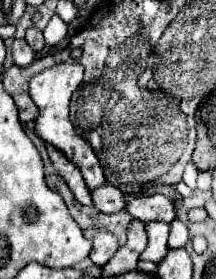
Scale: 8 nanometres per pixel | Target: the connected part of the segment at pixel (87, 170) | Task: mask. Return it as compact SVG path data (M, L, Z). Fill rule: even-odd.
M61 63L61 65L55 65L55 67L45 69L43 73L35 75L31 79L31 99L39 107L39 119L35 121L35 133L43 141L53 143L53 147L57 147L65 155L69 155L69 159L73 159L73 163L77 163L81 167L83 179L85 179L87 187L93 191L95 187L105 185L103 169L101 169L99 159L95 157L91 145L75 133L75 129L71 127L71 121L69 121L69 99L71 99L71 93L81 83L81 79L83 79L83 67L79 63Z

